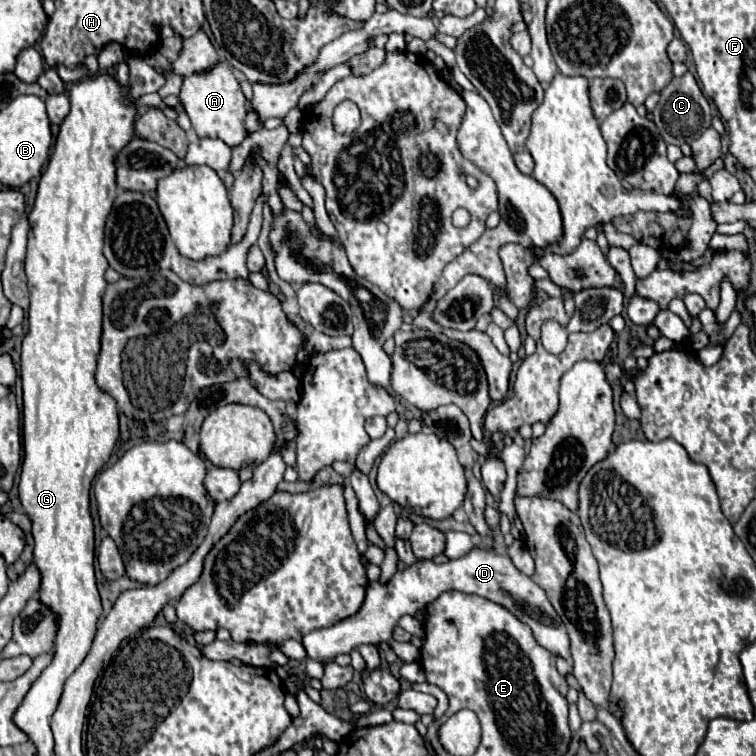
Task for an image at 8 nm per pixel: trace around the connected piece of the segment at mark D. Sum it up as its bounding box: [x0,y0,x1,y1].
[302,547,570,663]

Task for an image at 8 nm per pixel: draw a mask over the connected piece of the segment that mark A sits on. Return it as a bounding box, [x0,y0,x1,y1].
[178,61,248,147]

